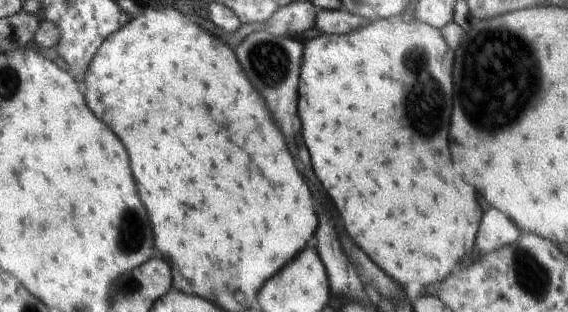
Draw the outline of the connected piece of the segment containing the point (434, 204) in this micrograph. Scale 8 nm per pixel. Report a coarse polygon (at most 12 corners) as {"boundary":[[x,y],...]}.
{"boundary":[[401,16],[303,44],[298,114],[409,293],[473,252],[452,58]]}

